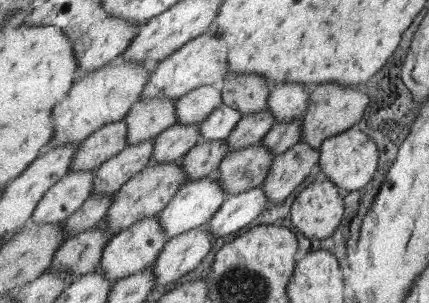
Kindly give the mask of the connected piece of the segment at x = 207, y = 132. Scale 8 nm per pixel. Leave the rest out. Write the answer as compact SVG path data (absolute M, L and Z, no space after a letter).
M223 102L205 121L200 122L202 137L206 141L227 139L241 119L241 112Z

